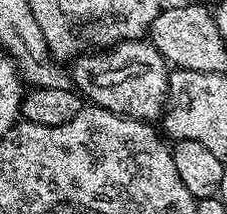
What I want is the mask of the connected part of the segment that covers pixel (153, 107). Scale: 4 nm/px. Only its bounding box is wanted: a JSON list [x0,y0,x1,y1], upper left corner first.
[69,40,169,123]

